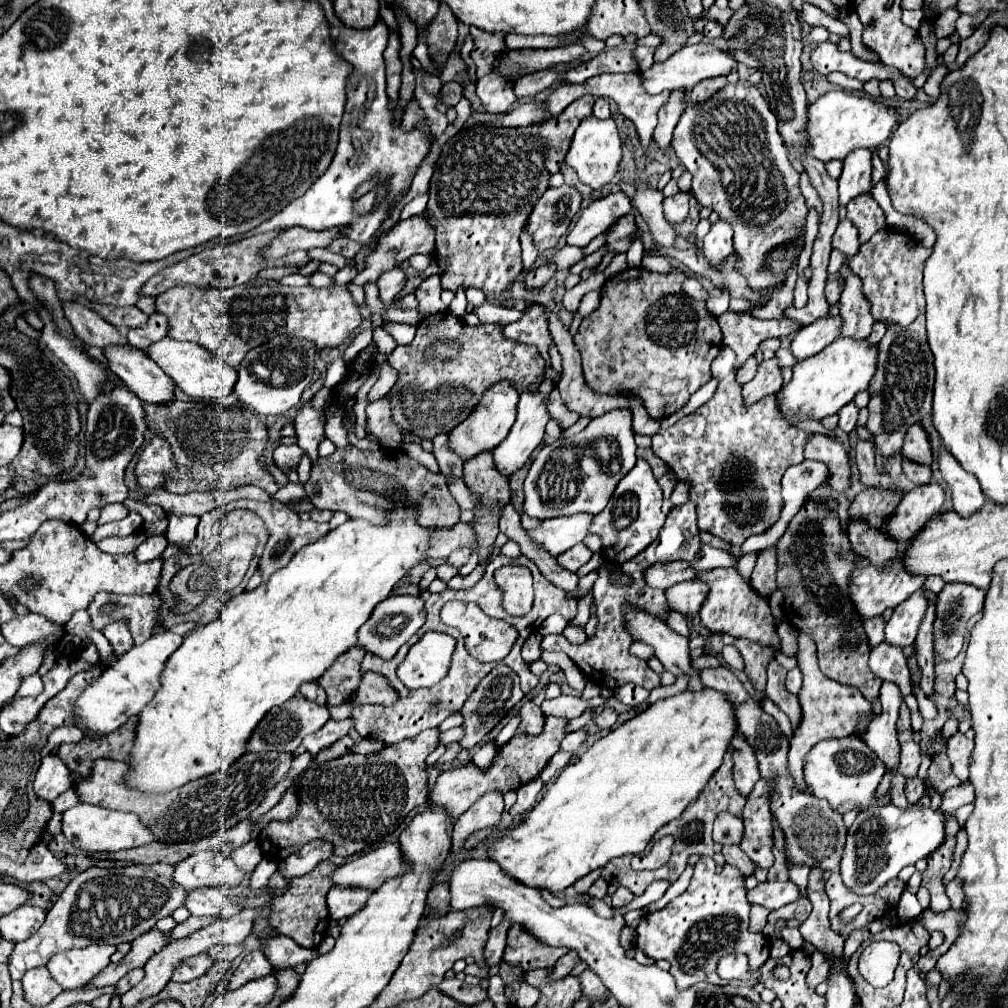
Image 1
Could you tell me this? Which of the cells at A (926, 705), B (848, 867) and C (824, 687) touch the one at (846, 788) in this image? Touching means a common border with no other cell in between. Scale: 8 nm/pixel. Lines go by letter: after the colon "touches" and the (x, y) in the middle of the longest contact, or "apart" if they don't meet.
A: apart
B: touches (869, 807)
C: touches (814, 746)

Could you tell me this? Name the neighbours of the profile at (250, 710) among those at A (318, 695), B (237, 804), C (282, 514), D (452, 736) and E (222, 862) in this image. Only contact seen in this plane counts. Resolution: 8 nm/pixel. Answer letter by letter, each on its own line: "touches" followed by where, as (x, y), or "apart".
A: touches (304, 682)
B: touches (178, 786)
C: touches (294, 556)
D: apart
E: apart

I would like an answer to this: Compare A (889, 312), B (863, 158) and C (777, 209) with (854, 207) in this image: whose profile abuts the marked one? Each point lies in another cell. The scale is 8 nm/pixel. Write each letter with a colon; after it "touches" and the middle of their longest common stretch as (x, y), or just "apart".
A: touches (873, 234)
B: touches (857, 196)
C: apart

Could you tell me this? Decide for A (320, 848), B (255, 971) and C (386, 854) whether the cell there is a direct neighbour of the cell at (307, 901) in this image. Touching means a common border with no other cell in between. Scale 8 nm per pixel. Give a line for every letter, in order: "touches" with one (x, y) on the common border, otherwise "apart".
A: touches (309, 872)
B: apart
C: touches (330, 876)

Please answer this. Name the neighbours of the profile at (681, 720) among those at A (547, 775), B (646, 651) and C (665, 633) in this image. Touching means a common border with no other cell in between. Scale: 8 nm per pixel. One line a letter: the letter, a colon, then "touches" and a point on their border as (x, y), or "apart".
A: touches (560, 772)
B: apart
C: touches (695, 691)

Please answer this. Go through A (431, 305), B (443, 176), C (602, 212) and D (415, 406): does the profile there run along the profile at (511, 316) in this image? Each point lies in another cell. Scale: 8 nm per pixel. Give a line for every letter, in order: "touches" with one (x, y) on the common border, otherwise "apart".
A: apart
B: touches (492, 301)
C: apart
D: touches (494, 322)

